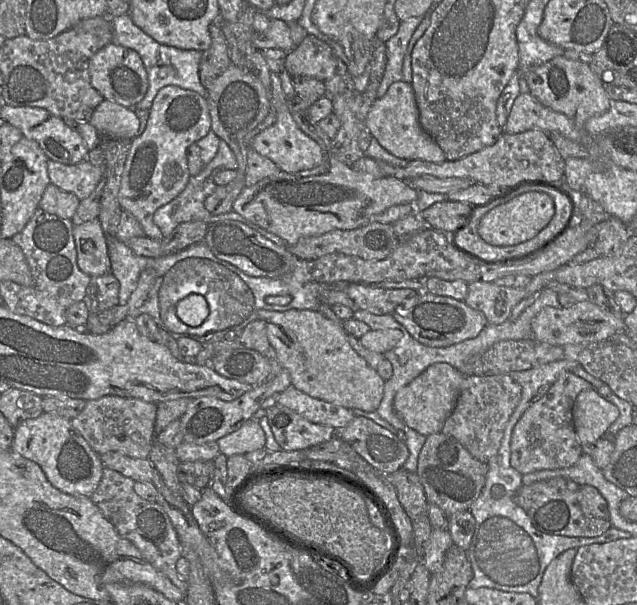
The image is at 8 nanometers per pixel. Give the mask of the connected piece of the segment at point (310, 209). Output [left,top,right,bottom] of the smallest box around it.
[232,111,419,246]

